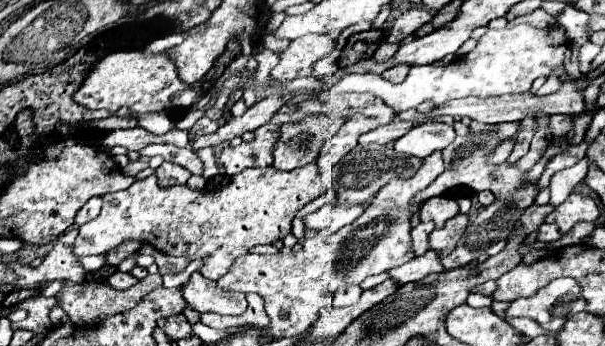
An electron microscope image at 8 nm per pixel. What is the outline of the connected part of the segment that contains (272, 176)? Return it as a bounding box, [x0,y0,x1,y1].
[73,162,331,280]

